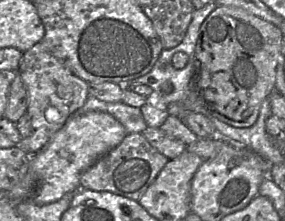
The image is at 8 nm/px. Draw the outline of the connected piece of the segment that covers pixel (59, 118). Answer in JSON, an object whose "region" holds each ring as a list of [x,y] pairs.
{"region":[[[42,42],[23,52],[17,73],[27,92],[26,114],[30,117],[32,132],[16,146],[32,156],[39,152],[50,137],[84,105],[89,96],[88,84],[74,75],[59,59],[53,56]]]}

